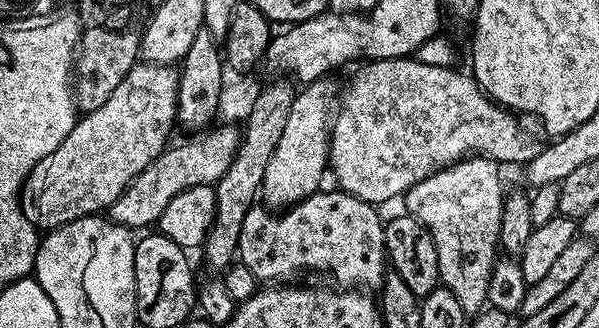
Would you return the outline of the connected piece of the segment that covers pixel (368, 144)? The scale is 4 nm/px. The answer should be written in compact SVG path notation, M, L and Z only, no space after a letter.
M407 57L404 59L375 59L367 62L354 76L350 79L350 84L346 88L341 88L340 98L336 103L336 114L332 119L330 129L330 153L328 156L328 171L341 190L347 191L352 197L360 197L360 201L372 203L375 205L383 205L389 199L405 196L407 191L412 189L412 185L416 185L420 181L424 181L424 177L428 177L437 171L445 171L447 167L458 163L461 159L467 157L481 157L484 159L492 159L499 165L505 163L518 163L524 165L532 157L536 157L536 153L540 153L543 149L541 142L537 143L534 139L529 139L524 132L518 128L518 123L513 114L495 103L489 95L483 91L482 86L474 79L473 74L466 73L461 75L453 66L437 67L436 65L422 64L417 57Z

